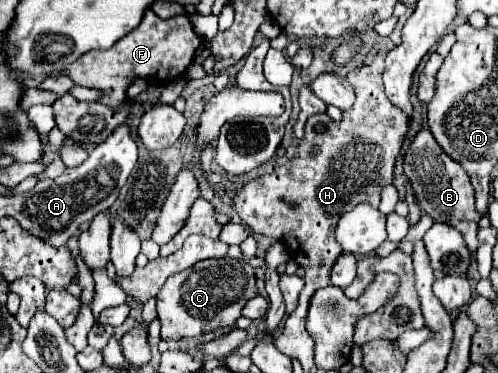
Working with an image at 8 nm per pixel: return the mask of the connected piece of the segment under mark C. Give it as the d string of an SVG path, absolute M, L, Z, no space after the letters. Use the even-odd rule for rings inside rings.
M207 259L195 263L187 271L175 273L167 279L157 295L157 311L161 321L163 341L181 341L211 333L219 327L235 325L245 303L257 295L255 269L245 259Z

